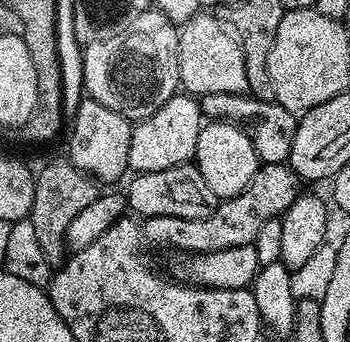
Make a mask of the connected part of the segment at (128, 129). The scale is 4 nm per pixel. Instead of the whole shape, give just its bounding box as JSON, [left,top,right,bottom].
[66,97,133,184]

